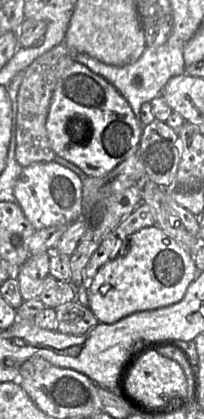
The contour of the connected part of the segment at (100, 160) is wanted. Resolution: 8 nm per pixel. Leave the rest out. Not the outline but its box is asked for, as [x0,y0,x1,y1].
[46,62,143,177]

